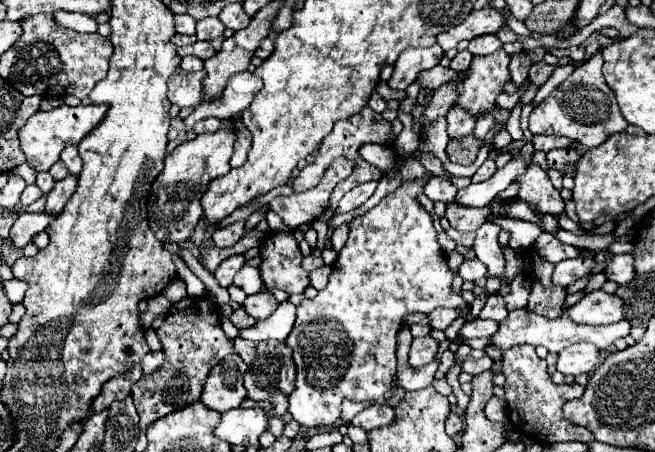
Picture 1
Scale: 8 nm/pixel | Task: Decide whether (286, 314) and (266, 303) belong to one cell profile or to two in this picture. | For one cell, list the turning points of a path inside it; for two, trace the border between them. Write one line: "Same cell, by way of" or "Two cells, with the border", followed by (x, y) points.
Two cells, with the border (257, 321), (266, 319), (268, 318), (268, 316), (271, 316), (278, 309), (279, 302)

